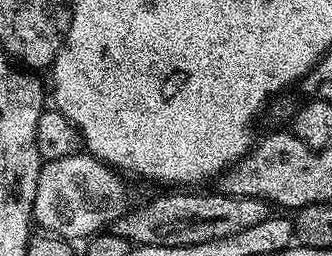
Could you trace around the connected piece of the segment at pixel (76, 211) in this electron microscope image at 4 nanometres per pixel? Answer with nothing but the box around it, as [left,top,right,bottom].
[34,152,125,238]

